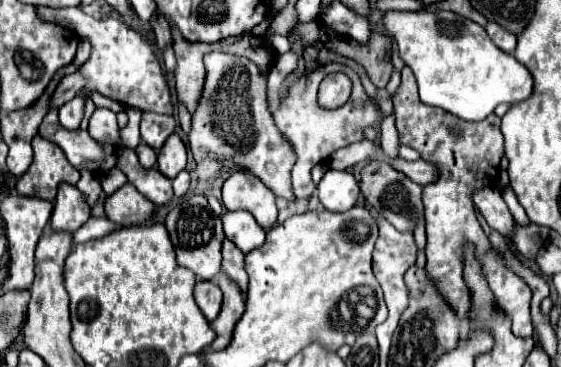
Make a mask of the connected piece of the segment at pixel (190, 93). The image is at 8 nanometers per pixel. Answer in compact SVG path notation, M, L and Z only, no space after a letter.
M172 26L172 44L176 52L176 94L178 100L182 100L190 112L194 112L196 102L200 98L202 86L204 86L204 54L216 48L222 48L220 44L196 44L188 42L176 26Z

